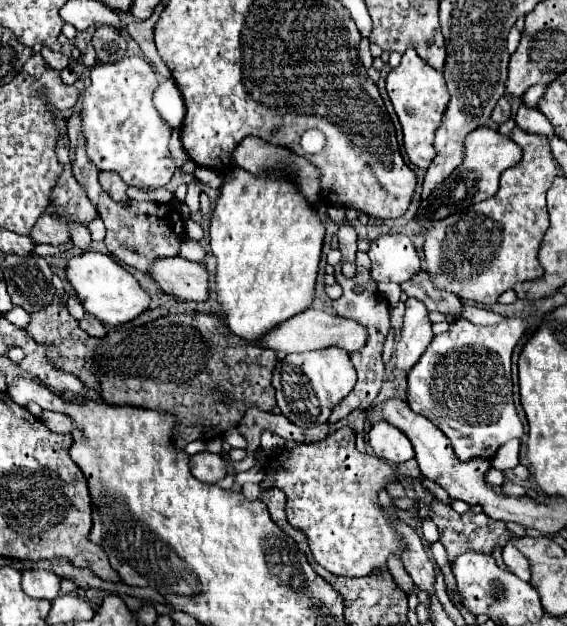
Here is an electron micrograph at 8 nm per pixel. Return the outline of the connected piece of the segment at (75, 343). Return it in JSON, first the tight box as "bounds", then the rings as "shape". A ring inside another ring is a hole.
{"bounds":[24,292,276,448],"shape":[[[56,292],[52,304],[38,312],[30,312],[30,322],[24,328],[30,338],[38,344],[46,346],[48,362],[62,370],[74,374],[86,388],[92,388],[100,394],[106,404],[112,406],[134,406],[148,408],[164,414],[176,416],[178,424],[172,430],[170,444],[174,448],[184,448],[194,440],[212,440],[222,436],[228,428],[236,426],[248,406],[258,406],[264,410],[272,410],[276,406],[274,386],[272,386],[272,370],[276,366],[276,352],[272,348],[258,348],[254,344],[246,344],[238,340],[232,332],[226,332],[226,322],[212,312],[184,312],[162,316],[154,322],[148,322],[130,330],[116,330],[114,336],[92,338],[80,326],[78,320],[72,318],[62,298],[70,294]],[[224,392],[230,392],[230,398],[236,398],[236,404],[226,404],[222,400]]]}

